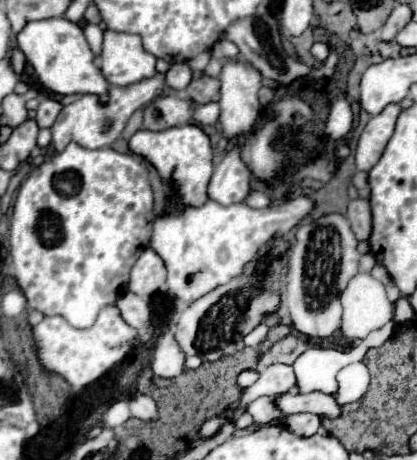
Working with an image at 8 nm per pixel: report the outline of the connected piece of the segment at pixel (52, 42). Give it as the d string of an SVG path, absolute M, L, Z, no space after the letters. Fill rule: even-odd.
M63 17L45 19L45 21L31 21L25 29L17 35L19 49L25 53L27 63L35 69L37 81L53 95L85 95L93 93L101 99L107 99L109 83L99 71L97 57L89 49L89 43L83 35L79 23L71 23Z

